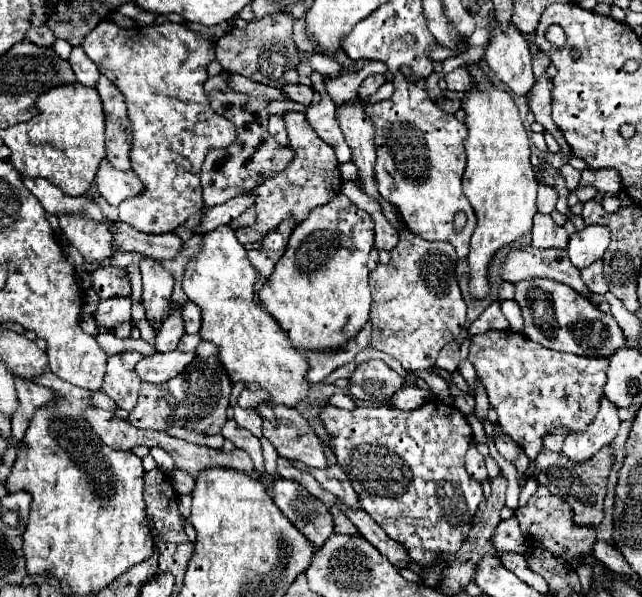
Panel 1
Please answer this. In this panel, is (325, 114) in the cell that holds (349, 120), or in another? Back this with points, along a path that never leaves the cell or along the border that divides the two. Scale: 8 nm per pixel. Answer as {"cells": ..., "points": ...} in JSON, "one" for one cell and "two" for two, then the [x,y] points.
{"cells":"two","points":[[337,106],[337,120],[339,120],[340,122],[340,127],[342,133],[344,134],[345,140],[348,142],[348,145],[352,148],[352,162]]}

